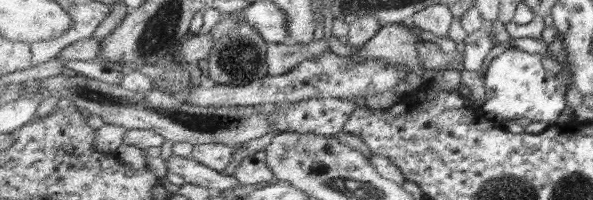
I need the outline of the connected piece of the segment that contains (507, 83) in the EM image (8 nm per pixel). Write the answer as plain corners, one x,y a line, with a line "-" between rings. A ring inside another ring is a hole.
556,36
554,41
547,46
547,56
560,63
563,67
560,73
553,73
542,67
542,57
539,54
530,54
514,47
509,48
490,61
490,66
485,72
484,83
486,100
480,107
490,115
490,119
499,122
515,119
530,119
532,122
544,121
550,125
559,123
559,118
565,113
566,91
568,84
574,83
572,65
566,61
564,40

